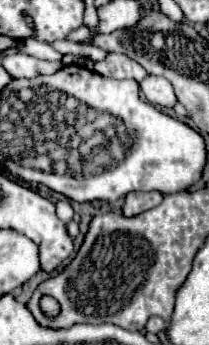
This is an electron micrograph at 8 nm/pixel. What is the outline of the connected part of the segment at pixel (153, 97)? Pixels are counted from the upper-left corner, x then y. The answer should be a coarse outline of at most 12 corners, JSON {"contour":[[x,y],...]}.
{"contour":[[164,77],[140,81],[146,101],[160,107],[176,103],[174,89]]}

